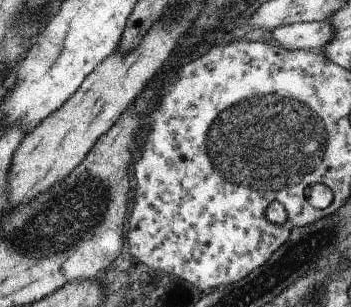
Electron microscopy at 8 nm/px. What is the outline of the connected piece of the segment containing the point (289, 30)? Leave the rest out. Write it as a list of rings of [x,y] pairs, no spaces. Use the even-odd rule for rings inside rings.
[[[330,19],[293,23],[277,27],[272,33],[281,46],[291,50],[319,50],[331,42],[331,36],[335,36]]]

